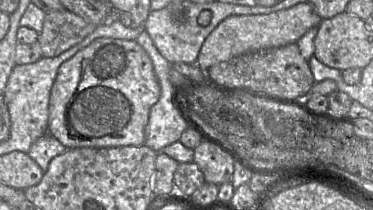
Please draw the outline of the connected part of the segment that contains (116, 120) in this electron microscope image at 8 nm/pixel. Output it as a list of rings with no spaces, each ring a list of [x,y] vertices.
[[[97,39],[59,67],[49,101],[48,134],[68,149],[142,146],[150,110],[160,95],[151,59],[137,40]]]

